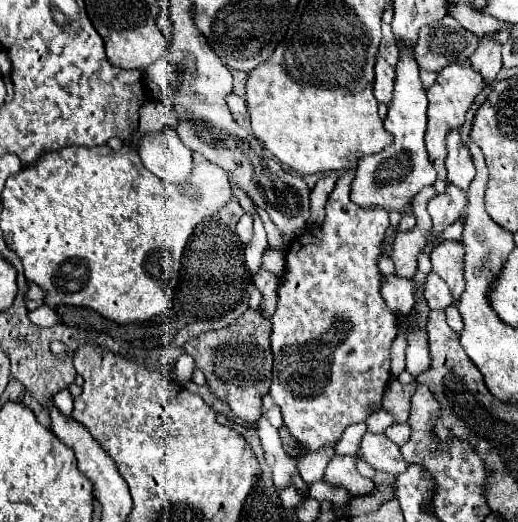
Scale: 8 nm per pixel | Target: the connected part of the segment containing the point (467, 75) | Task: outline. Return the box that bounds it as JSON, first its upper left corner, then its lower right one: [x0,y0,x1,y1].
[426,63,486,193]

